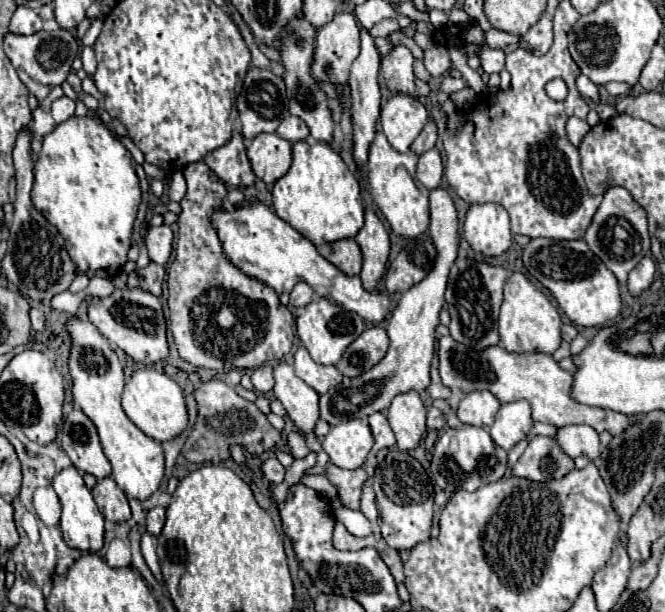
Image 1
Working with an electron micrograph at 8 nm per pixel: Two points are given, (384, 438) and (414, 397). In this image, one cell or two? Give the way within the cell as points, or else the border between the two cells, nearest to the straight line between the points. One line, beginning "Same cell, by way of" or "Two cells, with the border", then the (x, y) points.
Two cells, with the border (385, 412), (387, 420), (389, 421), (389, 424), (391, 425), (391, 428), (393, 429), (396, 438), (395, 448)

